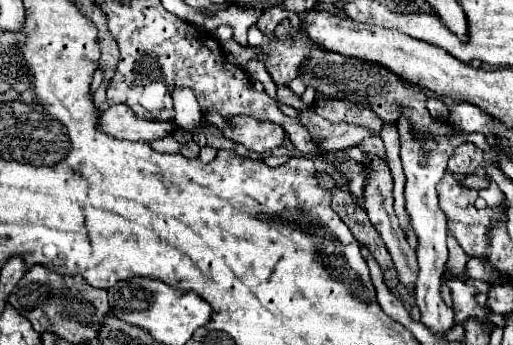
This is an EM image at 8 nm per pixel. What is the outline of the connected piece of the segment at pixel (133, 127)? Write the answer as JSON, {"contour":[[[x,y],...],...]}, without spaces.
{"contour":[[[116,104],[100,110],[98,130],[122,140],[156,140],[174,132],[174,122],[152,122],[138,118],[128,106]]]}

